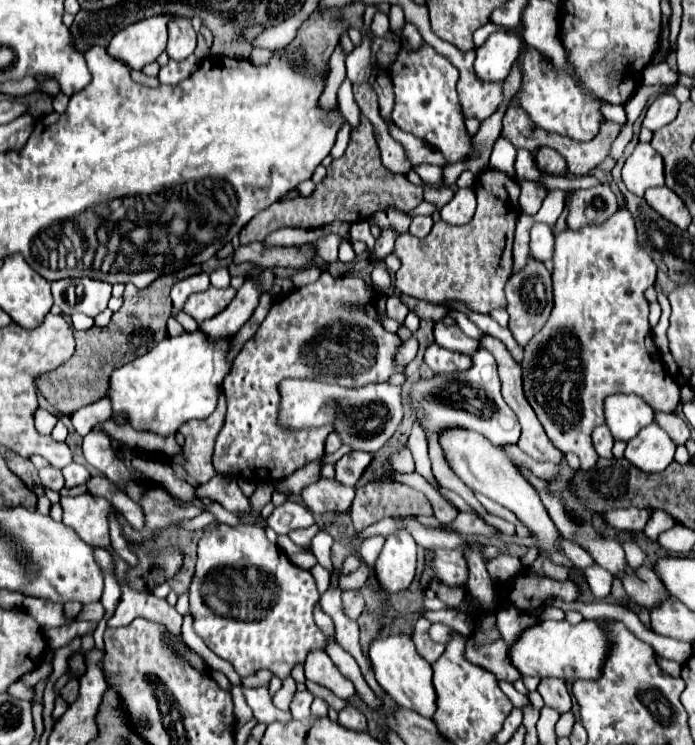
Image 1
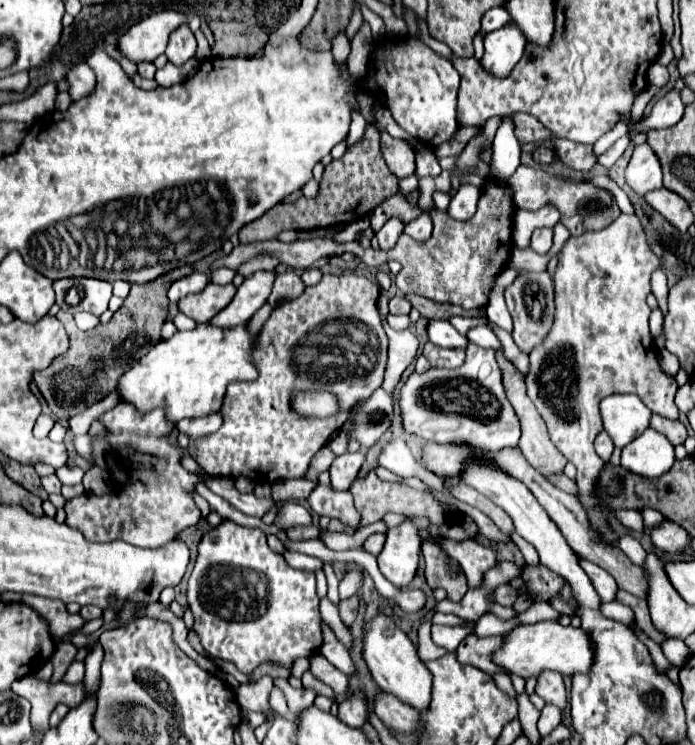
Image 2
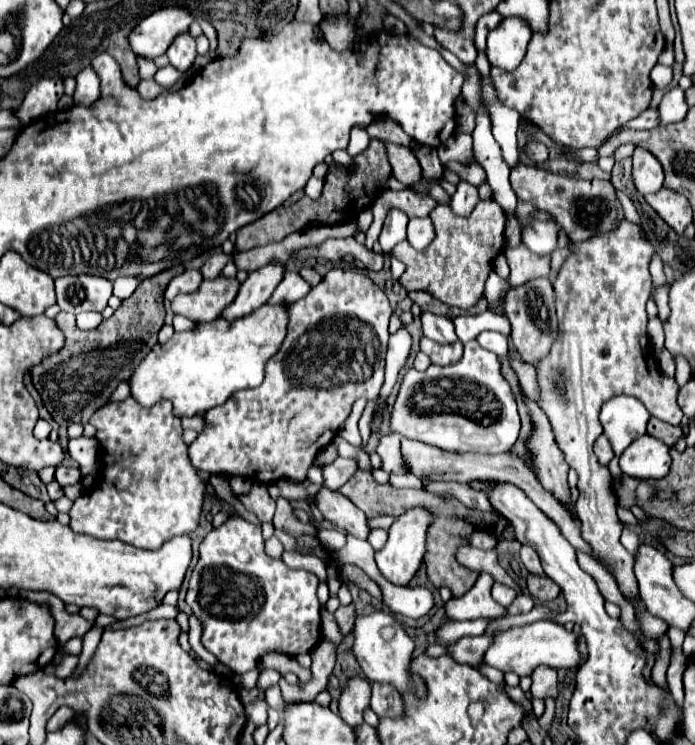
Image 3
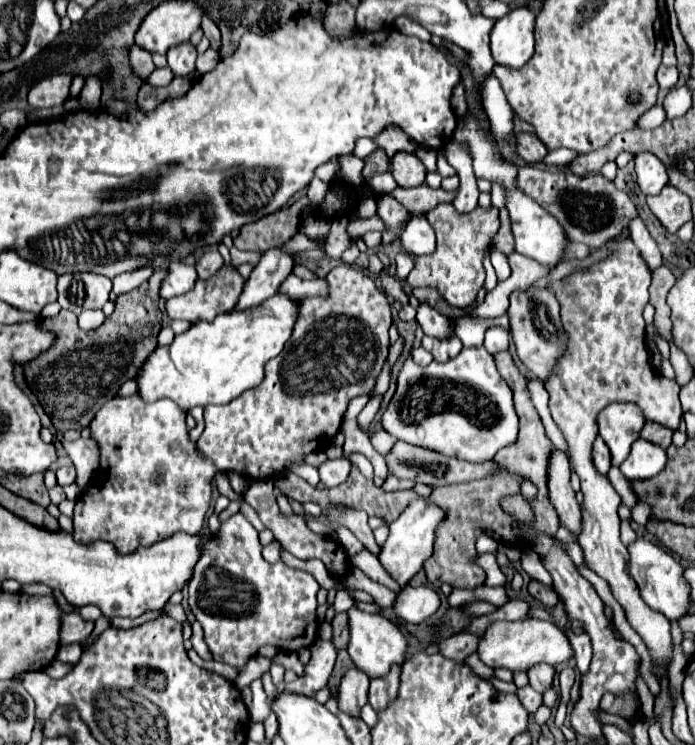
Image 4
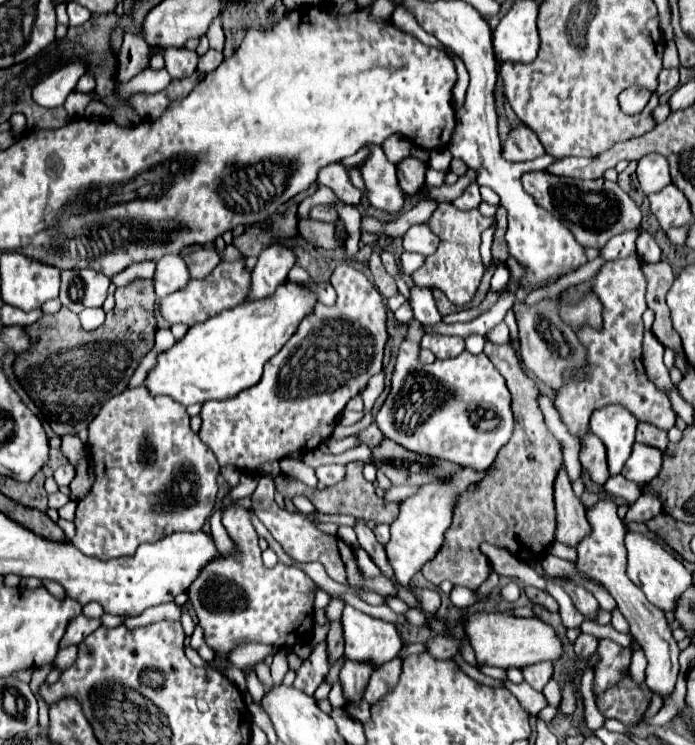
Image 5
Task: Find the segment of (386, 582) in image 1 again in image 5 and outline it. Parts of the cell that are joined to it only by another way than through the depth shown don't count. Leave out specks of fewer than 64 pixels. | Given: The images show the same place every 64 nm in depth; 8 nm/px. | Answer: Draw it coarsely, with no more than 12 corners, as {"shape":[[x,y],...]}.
{"shape":[[486,472],[424,484],[390,526],[388,564],[402,586],[442,544],[456,496]]}

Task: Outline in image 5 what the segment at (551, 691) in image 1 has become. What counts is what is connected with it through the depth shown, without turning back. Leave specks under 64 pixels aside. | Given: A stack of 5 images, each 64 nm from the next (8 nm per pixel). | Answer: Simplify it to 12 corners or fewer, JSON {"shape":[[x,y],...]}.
{"shape":[[552,662],[532,664],[522,670],[524,680],[542,690],[552,678]]}

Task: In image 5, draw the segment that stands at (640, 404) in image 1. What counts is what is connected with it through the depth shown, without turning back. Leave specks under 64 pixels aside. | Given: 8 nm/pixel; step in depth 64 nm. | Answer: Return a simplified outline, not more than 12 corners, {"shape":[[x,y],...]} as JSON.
{"shape":[[610,404],[590,428],[608,450],[610,474],[632,452],[638,418]]}

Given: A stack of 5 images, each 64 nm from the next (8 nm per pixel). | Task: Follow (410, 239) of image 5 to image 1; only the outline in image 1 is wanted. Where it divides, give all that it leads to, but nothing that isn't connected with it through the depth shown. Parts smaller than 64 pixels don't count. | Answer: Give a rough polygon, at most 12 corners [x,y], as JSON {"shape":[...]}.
{"shape":[[430,216],[412,218],[410,234],[424,238],[430,232]]}

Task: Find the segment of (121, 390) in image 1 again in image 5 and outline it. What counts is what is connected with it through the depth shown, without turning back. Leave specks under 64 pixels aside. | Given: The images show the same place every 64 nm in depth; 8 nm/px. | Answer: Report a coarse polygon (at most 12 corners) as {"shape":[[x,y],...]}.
{"shape":[[298,282],[194,324],[144,386],[182,406],[230,400],[296,332]]}

